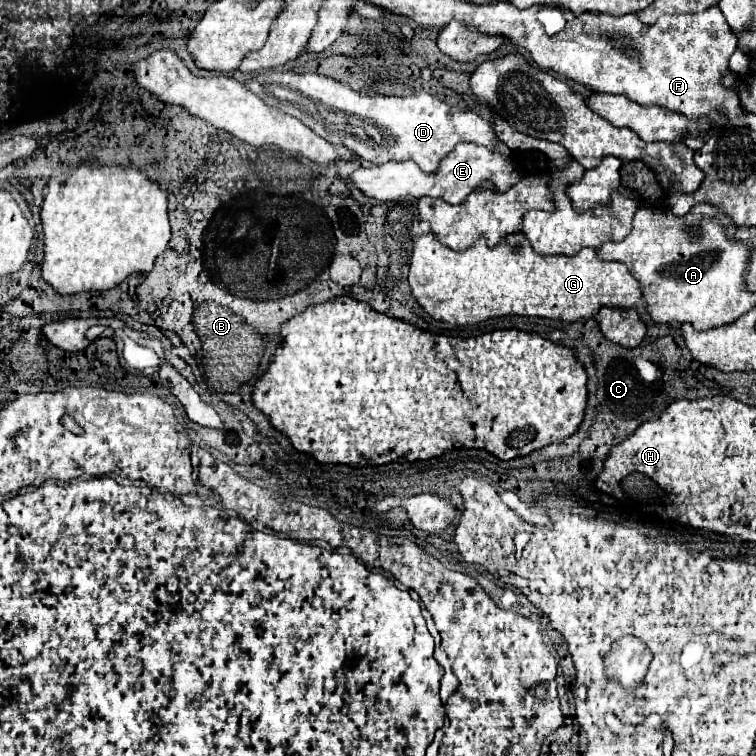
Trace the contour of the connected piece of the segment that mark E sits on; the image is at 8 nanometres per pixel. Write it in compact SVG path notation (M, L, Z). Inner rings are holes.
M462 142L452 150L442 162L436 174L426 174L422 172L414 162L402 162L402 164L382 164L382 166L372 166L372 168L358 168L350 174L350 182L368 198L376 198L382 202L388 200L400 200L404 196L432 196L432 198L442 198L450 204L462 204L470 192L474 192L484 180L494 182L498 192L506 192L510 186L520 182L520 174L516 172L512 164L512 150L498 142L496 150L488 150L478 144L468 144Z

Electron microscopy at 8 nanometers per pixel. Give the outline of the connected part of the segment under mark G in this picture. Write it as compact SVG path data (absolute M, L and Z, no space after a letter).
M522 232L506 236L500 244L488 246L486 238L480 238L466 252L454 252L442 246L434 234L424 234L414 244L410 258L408 284L416 302L436 320L448 324L476 324L488 318L500 316L538 316L562 322L578 322L582 318L594 318L600 308L632 308L642 298L638 280L620 262L602 262L594 248L582 248L576 256L540 256L532 250Z

